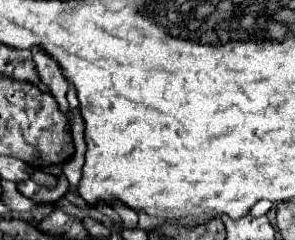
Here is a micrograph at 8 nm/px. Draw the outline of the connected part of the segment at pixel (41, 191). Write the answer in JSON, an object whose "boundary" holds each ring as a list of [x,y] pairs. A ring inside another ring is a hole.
{"boundary":[[[59,175],[59,183],[57,183],[57,187],[53,187],[53,189],[49,189],[49,187],[39,187],[39,185],[33,183],[31,179],[19,183],[19,189],[29,189],[29,199],[33,199],[33,203],[37,203],[37,207],[41,207],[41,205],[47,205],[47,203],[51,203],[51,201],[61,199],[61,197],[67,193],[69,183],[67,183],[65,175]]]}

